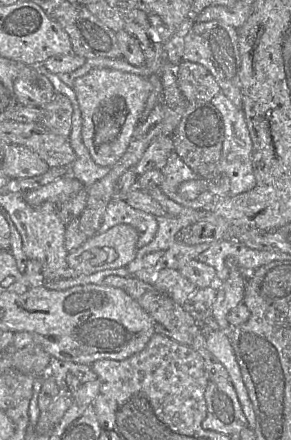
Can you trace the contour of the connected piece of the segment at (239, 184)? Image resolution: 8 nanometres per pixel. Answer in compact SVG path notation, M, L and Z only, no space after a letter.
M221 91L210 101L219 111L224 125L224 141L219 172L230 180L229 196L255 187L252 164L252 139L243 108L236 107Z

